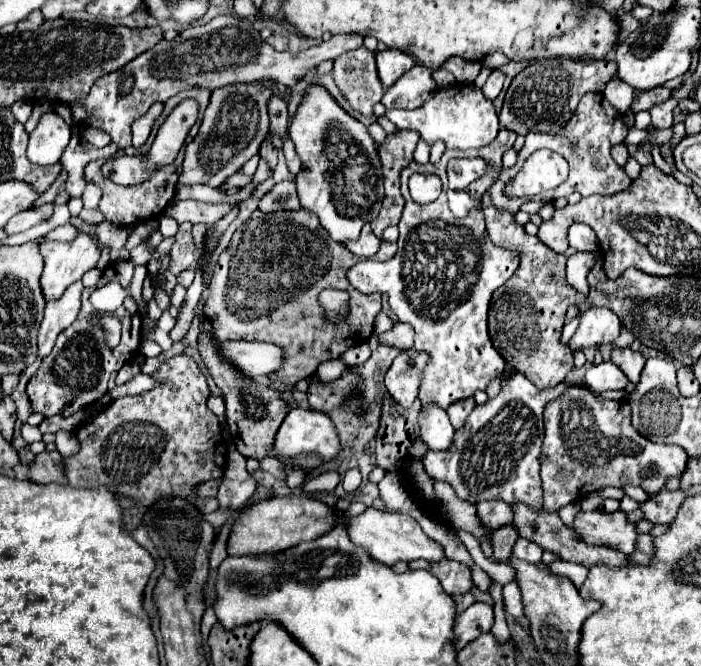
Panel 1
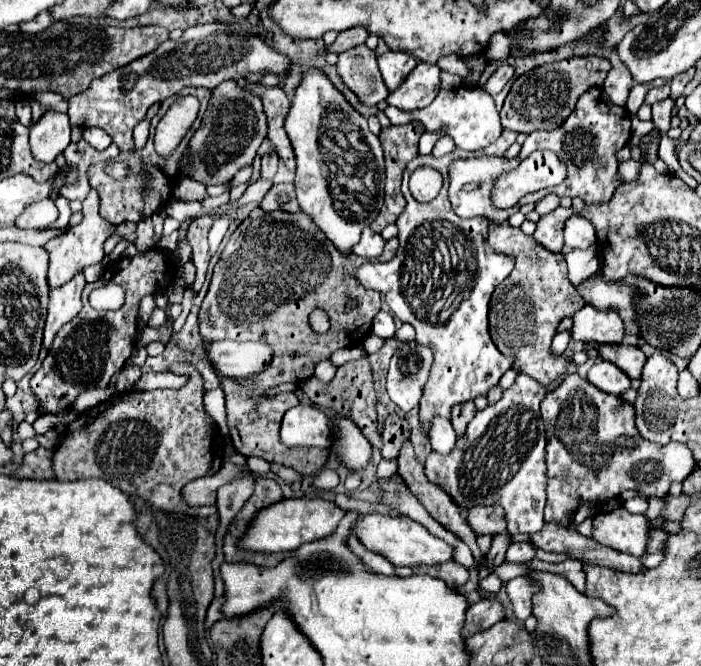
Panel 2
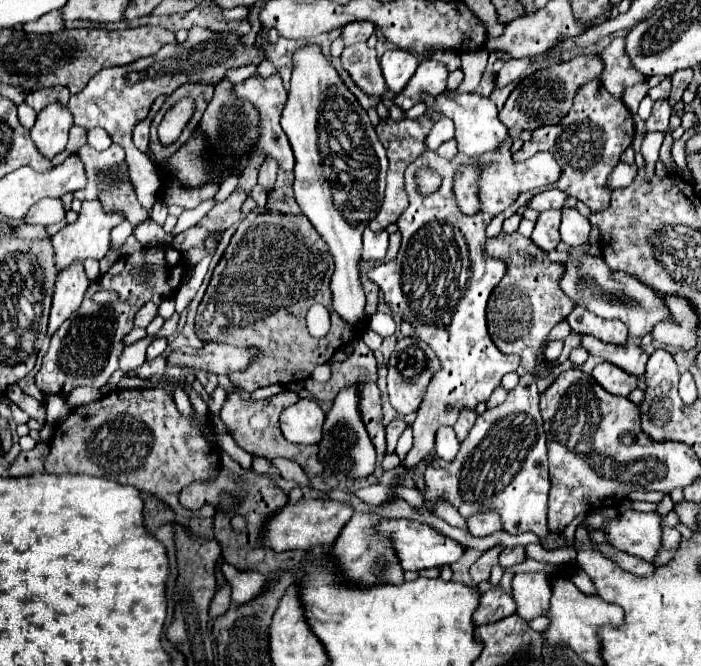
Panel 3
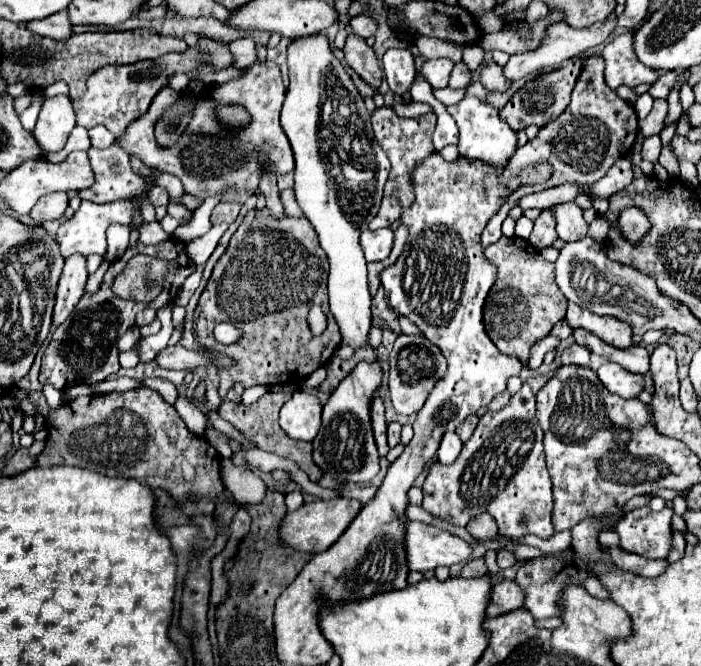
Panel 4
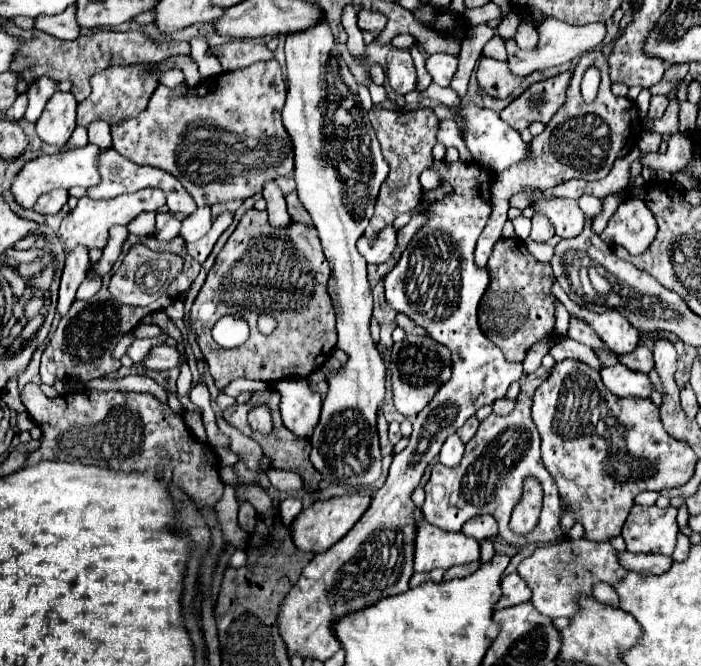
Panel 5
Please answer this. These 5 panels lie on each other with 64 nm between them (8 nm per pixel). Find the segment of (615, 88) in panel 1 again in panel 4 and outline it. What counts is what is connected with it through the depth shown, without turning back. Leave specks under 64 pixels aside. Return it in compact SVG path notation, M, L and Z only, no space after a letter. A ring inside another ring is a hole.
M634 32L618 36L602 52L606 60L606 70L604 70L606 84L610 88L616 88L620 84L634 88L638 84L652 84L658 80L660 72L638 60L632 36Z

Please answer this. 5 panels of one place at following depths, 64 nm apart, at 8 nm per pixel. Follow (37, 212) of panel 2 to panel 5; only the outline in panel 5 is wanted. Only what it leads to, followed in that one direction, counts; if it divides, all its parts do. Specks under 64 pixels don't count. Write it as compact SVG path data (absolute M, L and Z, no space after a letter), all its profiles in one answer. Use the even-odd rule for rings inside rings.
M52 190L40 196L40 200L34 204L34 210L42 214L58 214L66 202L68 202L68 190Z

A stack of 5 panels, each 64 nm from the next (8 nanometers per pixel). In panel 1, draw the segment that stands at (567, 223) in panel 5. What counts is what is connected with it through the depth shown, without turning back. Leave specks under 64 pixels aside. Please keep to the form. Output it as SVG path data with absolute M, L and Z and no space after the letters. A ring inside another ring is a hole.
M574 222L574 224L568 228L568 242L570 242L570 246L572 246L574 250L584 250L584 252L598 250L596 232L594 232L588 224Z

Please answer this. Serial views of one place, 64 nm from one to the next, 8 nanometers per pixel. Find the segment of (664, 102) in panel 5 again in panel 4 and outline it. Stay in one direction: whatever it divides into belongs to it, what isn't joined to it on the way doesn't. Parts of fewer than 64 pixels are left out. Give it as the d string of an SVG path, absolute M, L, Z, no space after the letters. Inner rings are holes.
M654 100L654 106L652 106L650 114L644 120L640 120L640 132L644 136L660 134L660 130L664 128L666 112L668 112L668 102L666 100Z

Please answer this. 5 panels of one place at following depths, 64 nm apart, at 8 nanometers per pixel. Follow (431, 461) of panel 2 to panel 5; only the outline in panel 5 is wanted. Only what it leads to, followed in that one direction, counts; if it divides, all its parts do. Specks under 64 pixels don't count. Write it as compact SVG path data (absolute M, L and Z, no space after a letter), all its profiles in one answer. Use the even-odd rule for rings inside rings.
M518 394L518 404L512 414L504 418L490 414L480 424L476 436L466 444L464 460L458 468L448 468L440 462L432 466L432 476L424 486L426 502L422 506L422 514L426 522L436 524L438 528L446 532L460 532L462 524L468 518L486 512L496 518L500 526L500 538L516 548L522 548L528 544L546 544L552 540L560 540L564 536L560 526L560 518L562 518L560 492L556 488L554 478L542 464L540 436L536 432L536 426L532 424L530 406L532 406L532 400L526 394ZM524 476L540 476L540 482L544 484L544 512L532 536L516 536L508 528L510 512L516 500L520 498L520 484Z

